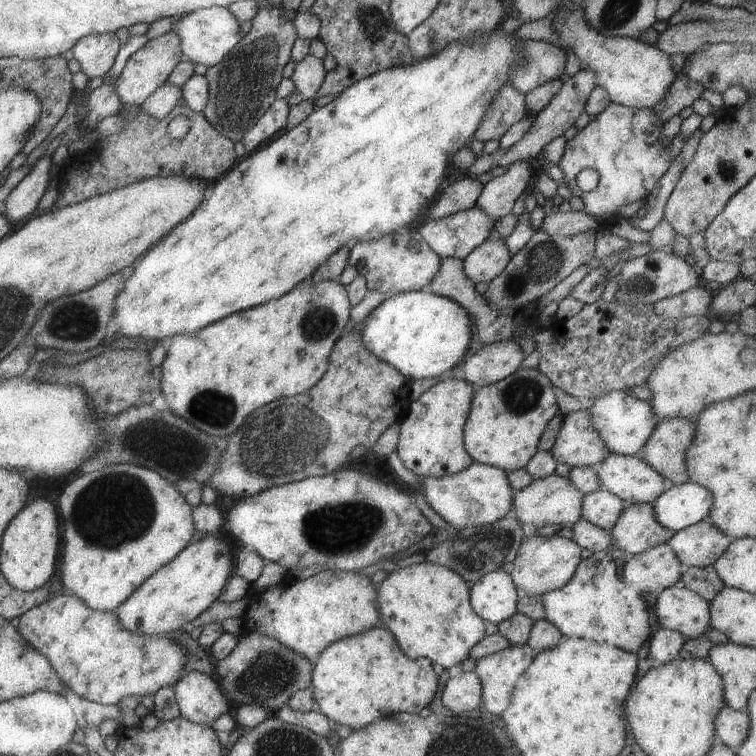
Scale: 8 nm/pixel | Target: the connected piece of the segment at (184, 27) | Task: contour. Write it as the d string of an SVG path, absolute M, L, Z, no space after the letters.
M206 7L196 9L188 16L173 26L172 31L180 37L180 46L183 50L184 58L188 58L193 63L201 62L207 67L213 67L243 39L243 32L240 31L241 22L231 14L228 7Z

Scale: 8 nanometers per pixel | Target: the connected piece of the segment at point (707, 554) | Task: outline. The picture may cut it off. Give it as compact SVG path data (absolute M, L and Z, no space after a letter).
M707 517L675 532L667 543L681 564L709 567L713 566L733 540Z

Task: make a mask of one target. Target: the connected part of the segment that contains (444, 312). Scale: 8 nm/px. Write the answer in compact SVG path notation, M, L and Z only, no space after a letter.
M424 291L396 293L380 303L363 320L361 337L365 349L378 360L395 366L411 382L420 378L445 377L461 361L470 348L471 329L468 311L451 298Z

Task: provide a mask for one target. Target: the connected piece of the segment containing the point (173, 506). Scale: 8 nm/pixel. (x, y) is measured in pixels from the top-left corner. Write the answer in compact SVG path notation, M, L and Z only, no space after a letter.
M110 464L104 466L98 472L92 474L82 474L76 480L68 482L66 490L60 494L60 514L62 522L66 526L66 548L62 548L62 562L60 562L60 572L62 584L67 593L74 594L81 598L90 608L97 611L114 611L120 606L152 573L155 573L162 565L170 562L181 550L184 550L191 542L193 534L196 532L193 519L192 507L182 493L176 488L175 483L171 483L163 476L160 476L152 469L135 464Z

